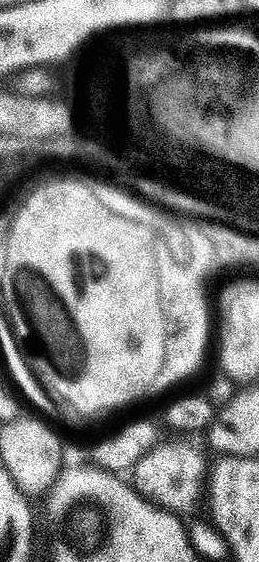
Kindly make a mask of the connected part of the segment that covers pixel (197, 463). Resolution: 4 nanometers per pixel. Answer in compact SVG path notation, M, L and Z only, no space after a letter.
M174 439L178 441L163 440L154 446L154 450L132 471L132 484L146 500L153 505L167 511L182 515L185 509L190 508L200 493L200 483L207 478L208 461L206 457L194 445L189 445L189 440Z

